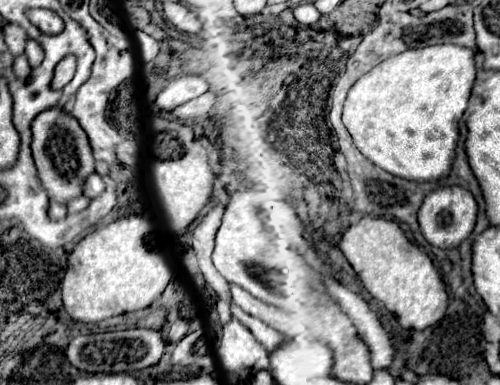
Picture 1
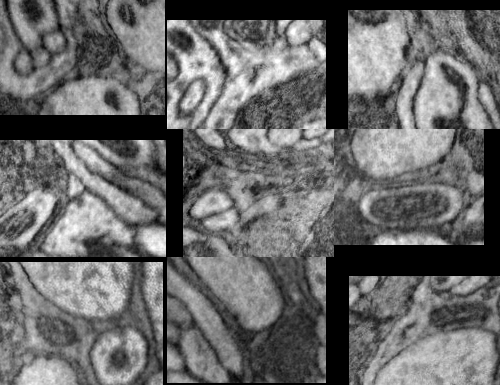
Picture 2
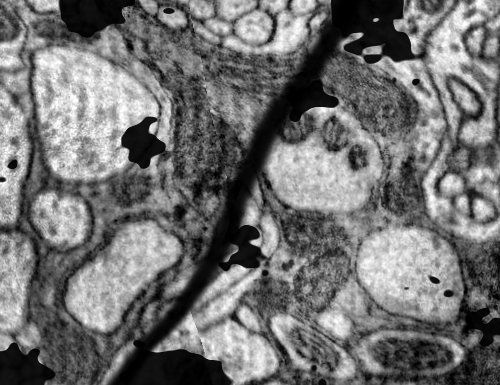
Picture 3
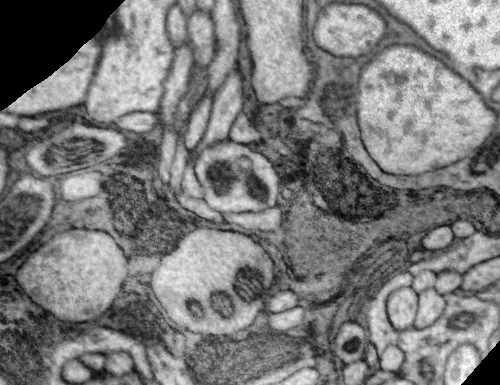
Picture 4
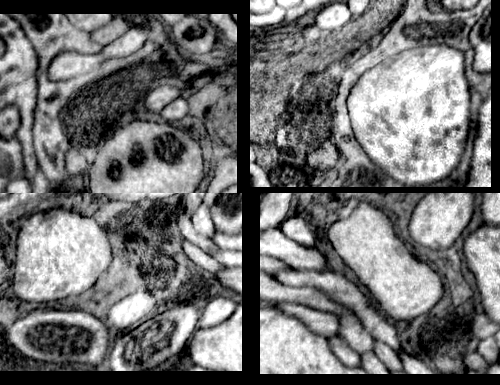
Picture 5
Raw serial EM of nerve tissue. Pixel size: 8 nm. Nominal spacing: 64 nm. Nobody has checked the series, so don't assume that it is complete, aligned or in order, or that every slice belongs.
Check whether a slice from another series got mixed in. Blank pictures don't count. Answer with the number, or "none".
none

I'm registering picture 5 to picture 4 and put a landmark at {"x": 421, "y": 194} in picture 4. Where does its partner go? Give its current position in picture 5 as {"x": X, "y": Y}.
{"x": 352, "y": 56}

